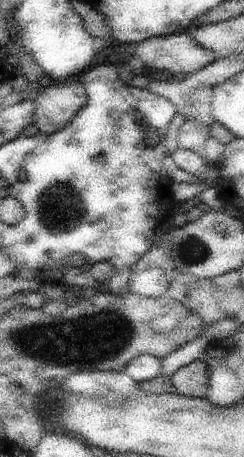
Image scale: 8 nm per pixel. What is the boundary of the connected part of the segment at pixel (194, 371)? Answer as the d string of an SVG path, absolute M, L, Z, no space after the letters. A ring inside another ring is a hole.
M201 359L180 368L171 380L175 392L186 397L207 398L210 383L208 366Z

